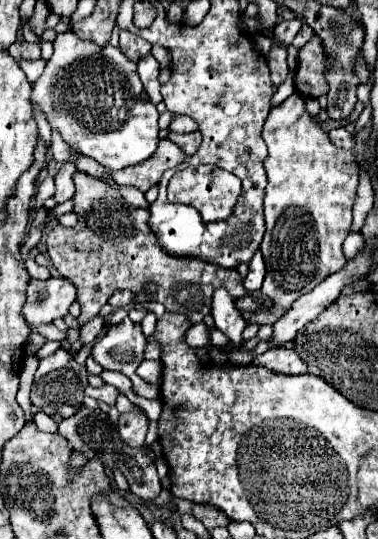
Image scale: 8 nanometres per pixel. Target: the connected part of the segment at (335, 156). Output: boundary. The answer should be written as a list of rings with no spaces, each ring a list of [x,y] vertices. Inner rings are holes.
[[[292,94],[270,110],[262,138],[268,146],[268,158],[264,162],[268,174],[264,198],[266,234],[260,244],[266,262],[262,294],[268,296],[274,306],[250,314],[248,322],[274,324],[274,318],[284,314],[294,298],[308,294],[346,264],[342,242],[352,226],[360,166],[352,150],[338,148],[328,140],[328,134],[322,132],[318,122],[306,112],[300,94]]]

